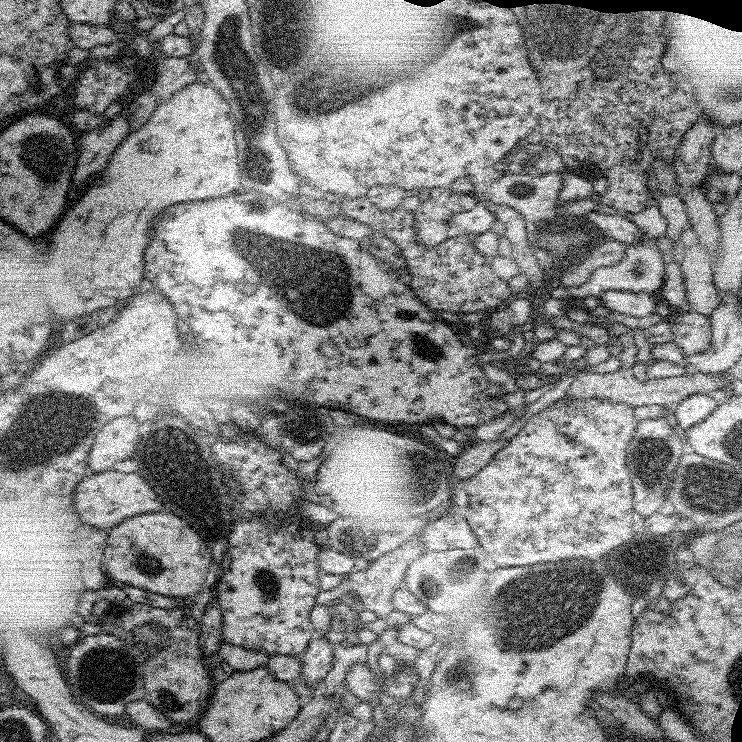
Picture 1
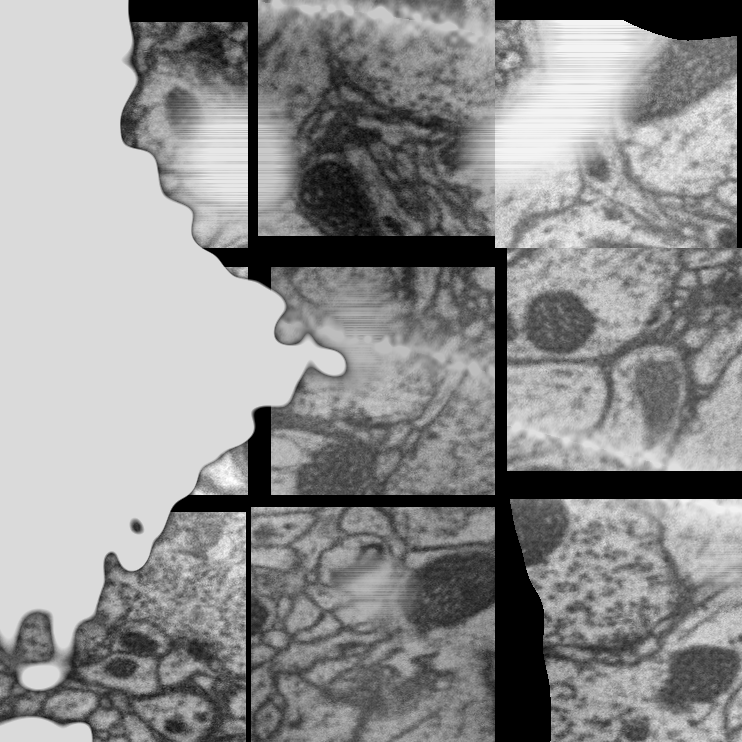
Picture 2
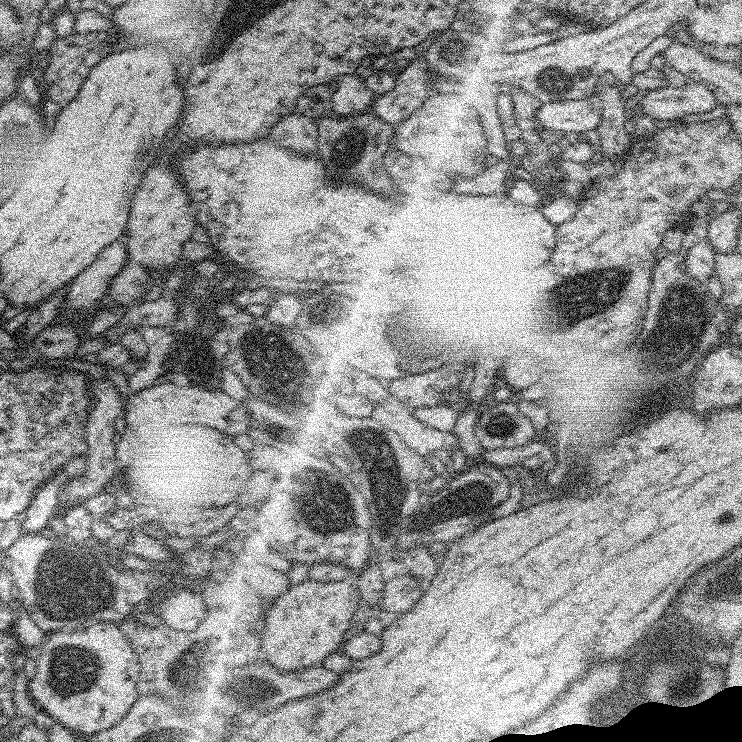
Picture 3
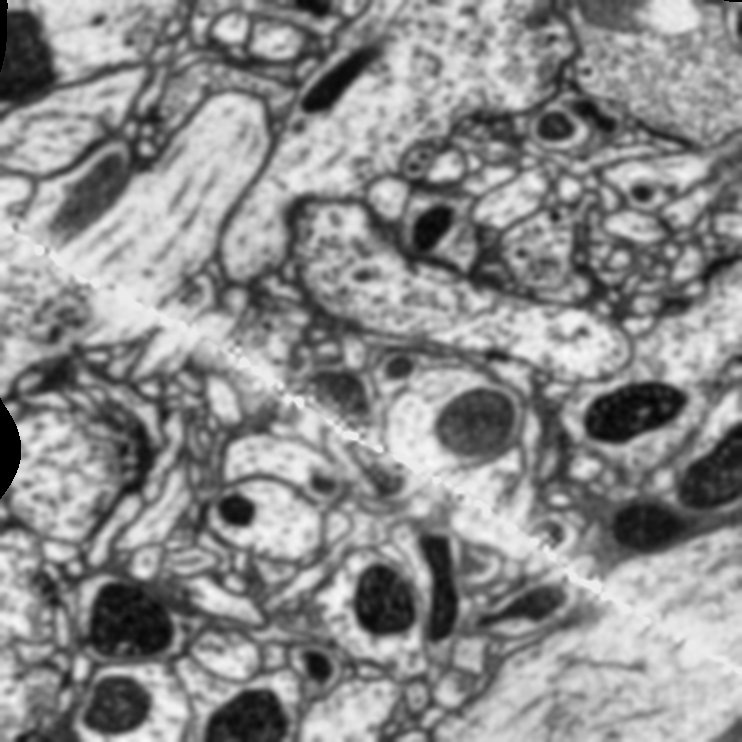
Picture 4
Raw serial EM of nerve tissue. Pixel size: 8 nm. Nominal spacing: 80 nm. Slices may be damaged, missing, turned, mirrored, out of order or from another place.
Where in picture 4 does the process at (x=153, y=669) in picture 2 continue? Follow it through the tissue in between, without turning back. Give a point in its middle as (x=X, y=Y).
(x=556, y=128)

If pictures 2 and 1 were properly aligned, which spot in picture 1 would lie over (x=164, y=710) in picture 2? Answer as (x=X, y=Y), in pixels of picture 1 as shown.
(x=552, y=236)

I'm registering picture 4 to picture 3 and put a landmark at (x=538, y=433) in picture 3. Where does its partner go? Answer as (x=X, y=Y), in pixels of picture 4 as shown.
(x=580, y=542)

